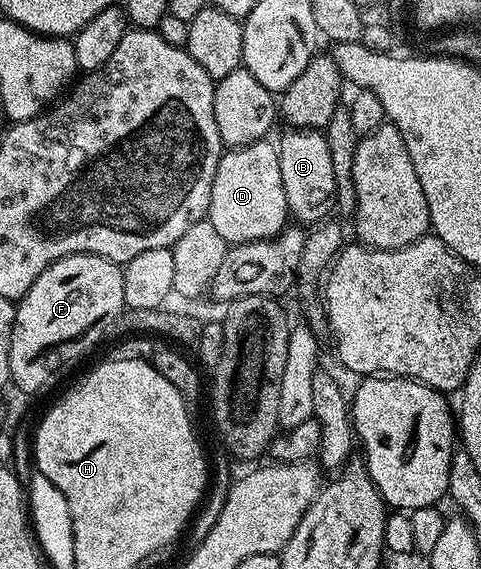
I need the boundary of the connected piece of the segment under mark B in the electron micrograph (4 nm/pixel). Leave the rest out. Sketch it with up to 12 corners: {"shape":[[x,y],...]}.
{"shape":[[327,139],[277,141],[284,203],[300,226],[332,216],[337,178]]}

